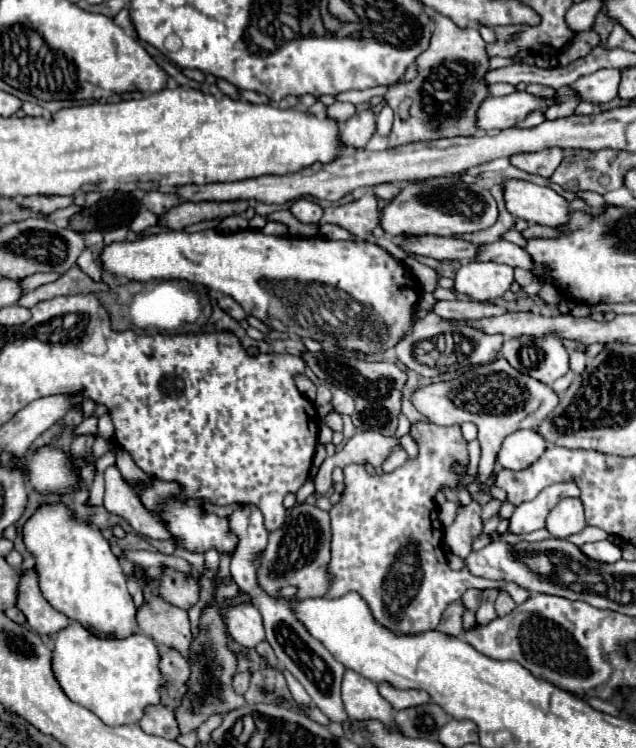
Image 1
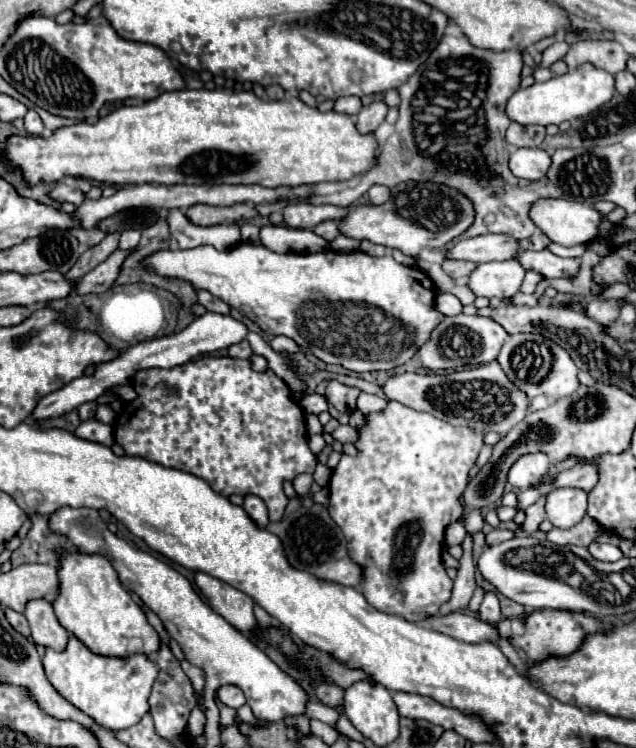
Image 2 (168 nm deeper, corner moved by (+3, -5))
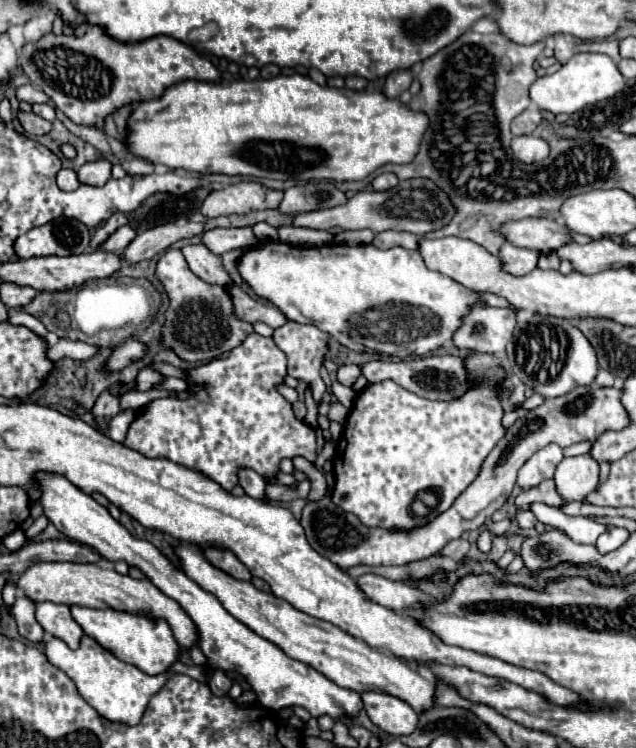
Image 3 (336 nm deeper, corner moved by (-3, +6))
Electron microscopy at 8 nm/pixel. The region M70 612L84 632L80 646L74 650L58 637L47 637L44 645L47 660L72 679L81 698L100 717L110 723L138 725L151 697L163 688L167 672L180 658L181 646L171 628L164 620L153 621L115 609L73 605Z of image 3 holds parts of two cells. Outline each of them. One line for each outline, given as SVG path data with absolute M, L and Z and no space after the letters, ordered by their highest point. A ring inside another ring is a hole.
M70 606L73 620L81 625L84 635L97 641L97 644L111 651L117 659L135 665L147 675L162 675L171 670L179 660L181 646L177 644L169 625L164 620L150 620L145 616L122 613L115 609L99 610L95 608Z
M88 635L81 638L80 646L75 650L68 647L62 639L53 636L45 639L44 646L49 663L68 675L75 683L81 698L110 723L138 725L151 697L163 688L167 679L167 673L147 675L135 665L117 659L111 651L97 644L97 641Z

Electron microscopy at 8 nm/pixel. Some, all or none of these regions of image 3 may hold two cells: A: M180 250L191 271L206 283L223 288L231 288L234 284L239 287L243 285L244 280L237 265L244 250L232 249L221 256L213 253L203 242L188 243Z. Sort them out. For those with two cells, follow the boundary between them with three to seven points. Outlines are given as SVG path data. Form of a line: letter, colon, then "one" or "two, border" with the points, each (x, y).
A: two, border (222, 256), (220, 258), (222, 266), (233, 284)

